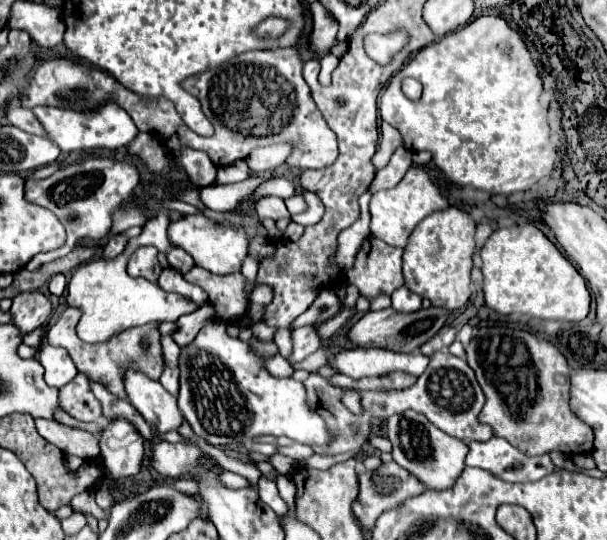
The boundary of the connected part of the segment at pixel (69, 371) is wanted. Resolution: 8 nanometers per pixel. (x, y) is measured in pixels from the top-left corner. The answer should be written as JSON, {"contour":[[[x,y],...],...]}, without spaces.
{"contour":[[[45,345],[39,351],[39,361],[45,367],[45,383],[49,387],[59,389],[59,387],[67,385],[77,375],[77,367],[75,367],[73,359],[61,347]]]}

